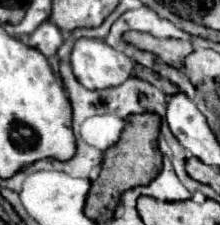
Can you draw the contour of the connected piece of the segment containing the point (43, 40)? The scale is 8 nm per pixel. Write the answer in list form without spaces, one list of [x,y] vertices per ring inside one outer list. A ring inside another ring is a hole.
[[[50,20],[42,22],[30,34],[30,46],[40,50],[44,56],[54,56],[56,50],[62,46],[62,42],[64,42],[64,38],[62,38],[60,28],[54,22],[50,22]]]

